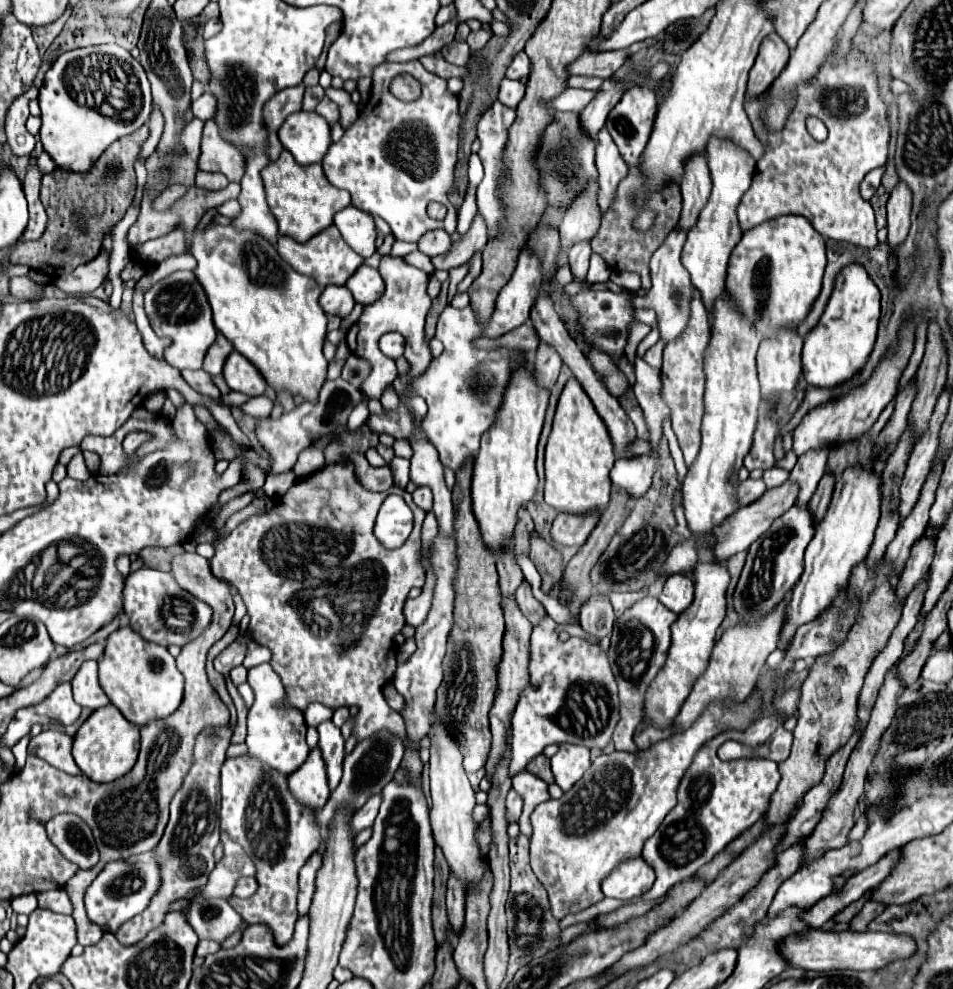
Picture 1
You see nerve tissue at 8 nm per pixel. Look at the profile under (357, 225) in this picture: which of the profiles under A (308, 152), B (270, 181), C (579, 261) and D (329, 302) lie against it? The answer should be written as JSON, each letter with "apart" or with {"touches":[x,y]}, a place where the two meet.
{"A":"apart","B":{"touches":[338,211]},"C":"apart","D":"apart"}

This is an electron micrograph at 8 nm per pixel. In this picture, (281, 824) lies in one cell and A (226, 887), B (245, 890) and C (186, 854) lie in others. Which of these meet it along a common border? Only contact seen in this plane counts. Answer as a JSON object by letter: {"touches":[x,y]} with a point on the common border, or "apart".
{"A":{"touches":[243,849]},"B":{"touches":[249,896]},"C":{"touches":[219,795]}}

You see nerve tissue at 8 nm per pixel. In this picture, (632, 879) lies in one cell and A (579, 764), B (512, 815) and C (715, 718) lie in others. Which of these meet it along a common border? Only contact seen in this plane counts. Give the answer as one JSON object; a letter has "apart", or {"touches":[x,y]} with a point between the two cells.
{"A":"apart","B":"apart","C":{"touches":[613,870]}}

